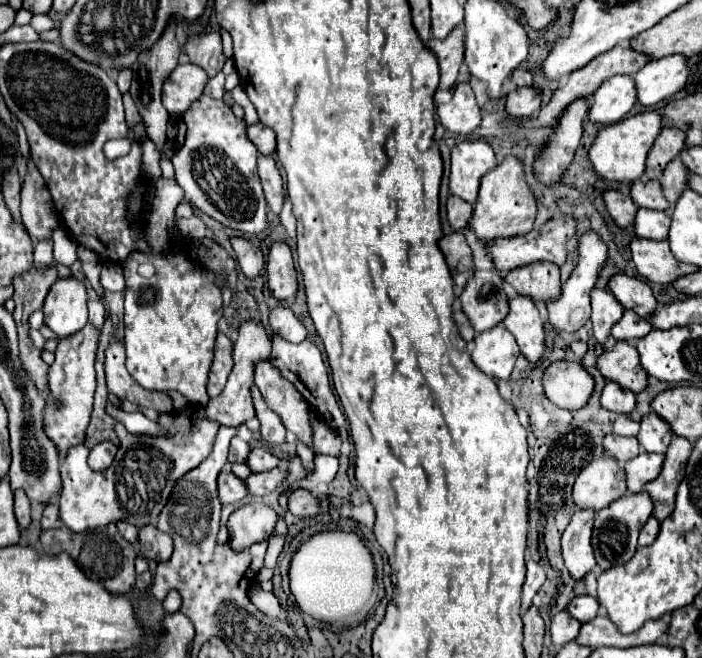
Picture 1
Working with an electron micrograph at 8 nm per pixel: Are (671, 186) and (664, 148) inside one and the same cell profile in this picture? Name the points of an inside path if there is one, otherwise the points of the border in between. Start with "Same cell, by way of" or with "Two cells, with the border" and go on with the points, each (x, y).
Two cells, with the border (659, 179), (659, 177), (661, 177), (661, 175), (663, 174), (663, 171), (667, 168), (667, 165), (673, 159), (679, 157)

